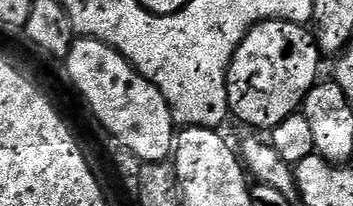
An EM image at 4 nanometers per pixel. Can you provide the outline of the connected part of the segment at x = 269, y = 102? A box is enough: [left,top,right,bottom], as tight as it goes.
[228,20,322,130]

